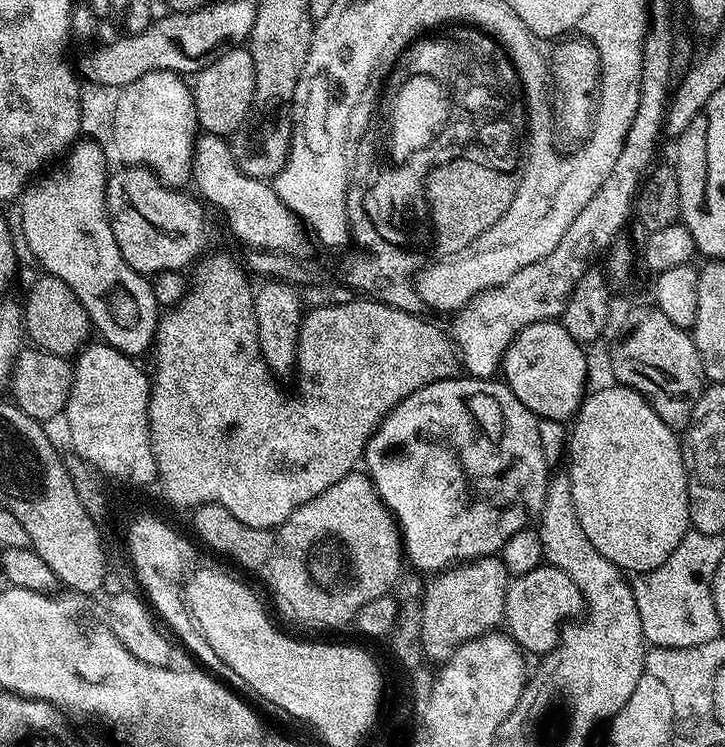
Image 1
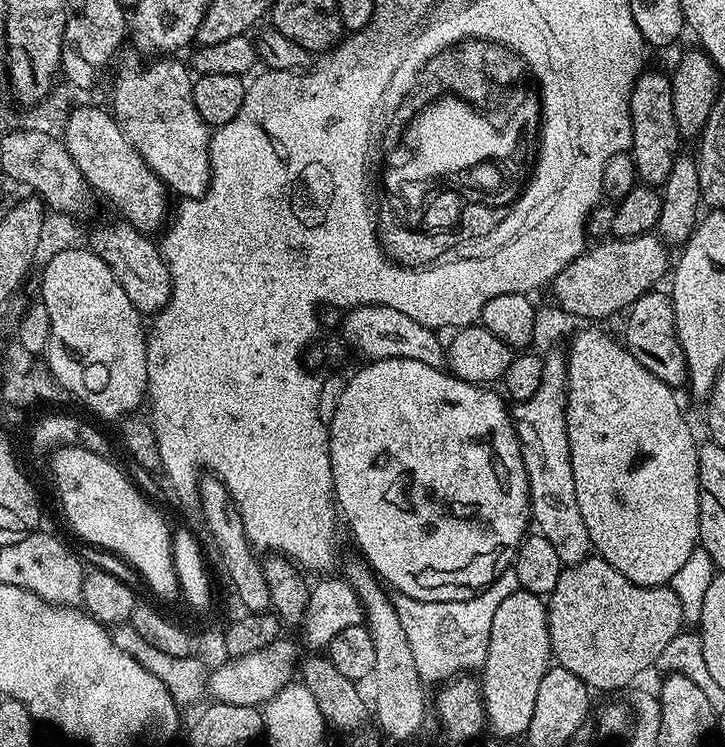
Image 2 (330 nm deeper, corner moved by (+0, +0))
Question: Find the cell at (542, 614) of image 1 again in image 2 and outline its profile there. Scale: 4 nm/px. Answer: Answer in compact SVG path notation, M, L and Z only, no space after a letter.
M599 554L589 555L588 559L569 564L558 578L558 586L554 586L552 595L547 597L548 633L555 663L561 668L570 670L570 674L578 674L589 689L600 692L616 692L627 684L632 684L648 667L655 665L662 650L685 627L682 614L682 602L678 602L678 594L670 586L647 588L630 582L610 562L606 562Z

